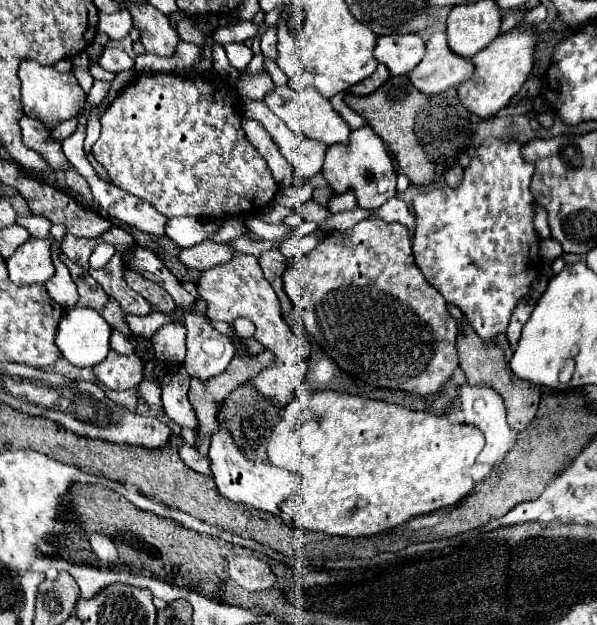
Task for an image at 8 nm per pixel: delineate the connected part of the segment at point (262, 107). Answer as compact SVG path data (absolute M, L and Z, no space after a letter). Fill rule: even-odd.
M245 98L243 100L243 116L261 122L267 128L271 138L277 142L281 154L291 162L297 176L301 176L303 180L309 180L309 178L313 178L315 174L321 172L325 152L327 152L327 144L315 142L315 140L309 140L309 138L303 138L303 136L291 132L267 108L267 104L263 100Z

